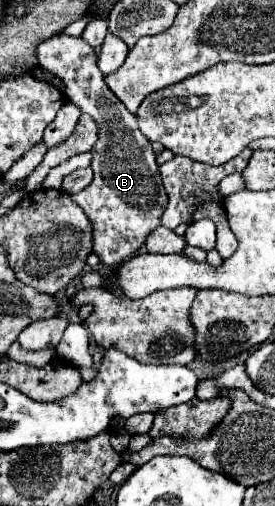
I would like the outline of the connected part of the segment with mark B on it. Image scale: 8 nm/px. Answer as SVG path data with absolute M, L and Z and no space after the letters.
M53 35L45 39L37 45L37 61L45 71L57 75L65 83L67 99L83 113L91 115L99 125L101 135L91 151L95 179L89 187L71 195L71 199L93 223L93 253L113 275L117 265L133 257L143 247L145 237L161 225L161 213L167 205L167 193L151 141L139 131L137 117L109 91L103 73L97 67L95 51L81 37Z

